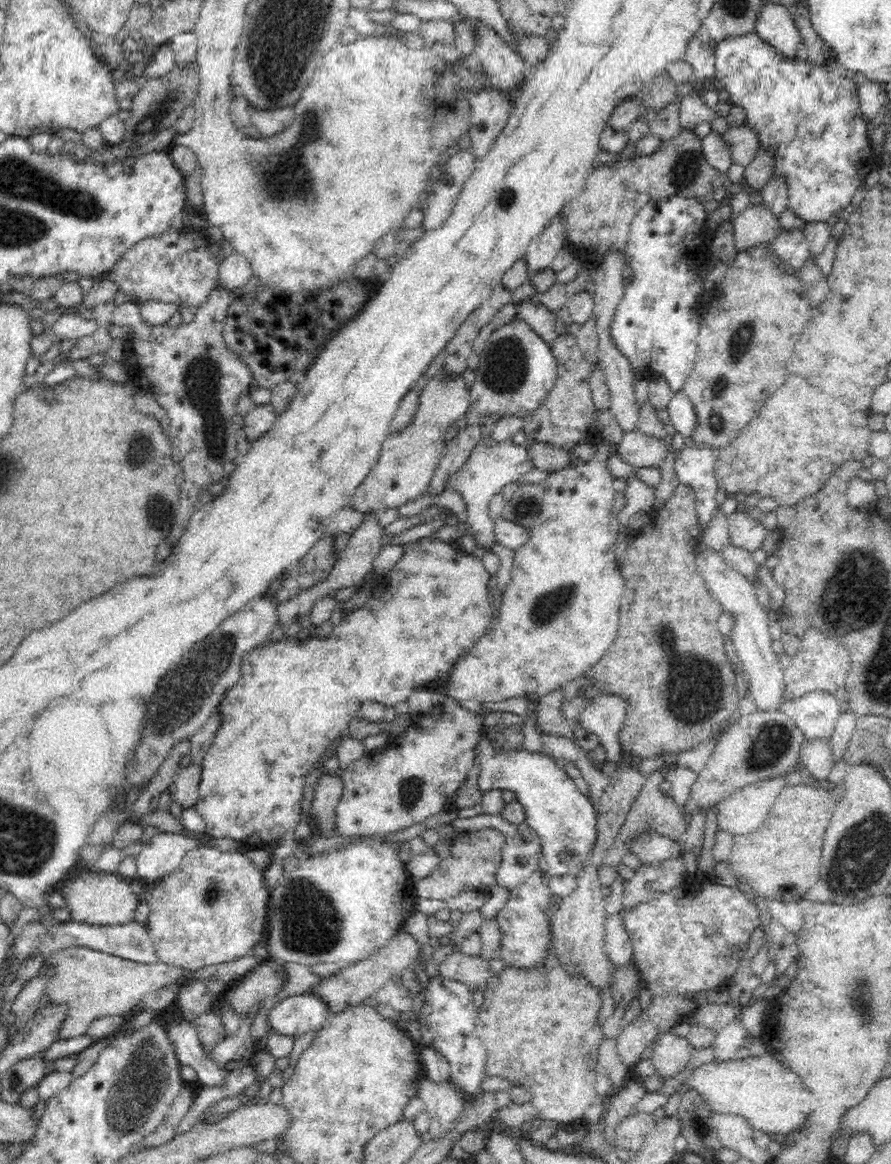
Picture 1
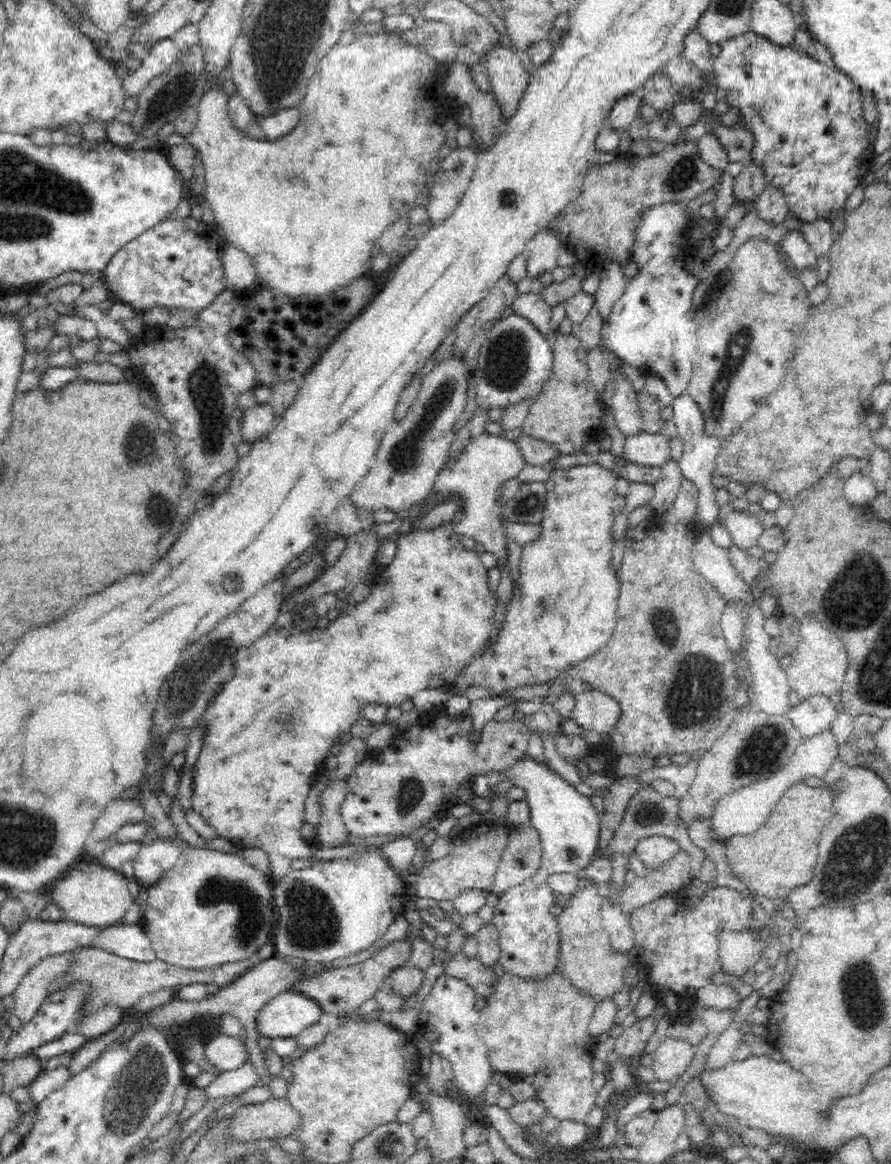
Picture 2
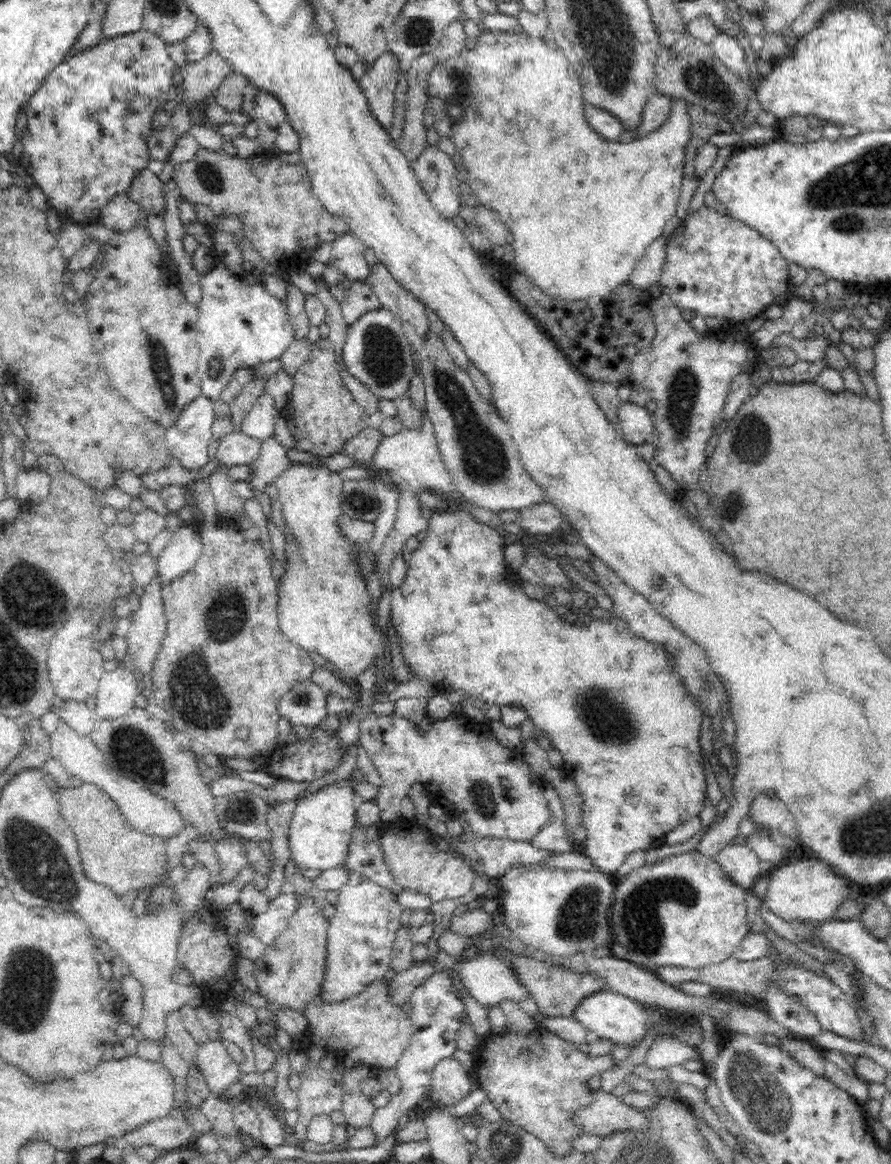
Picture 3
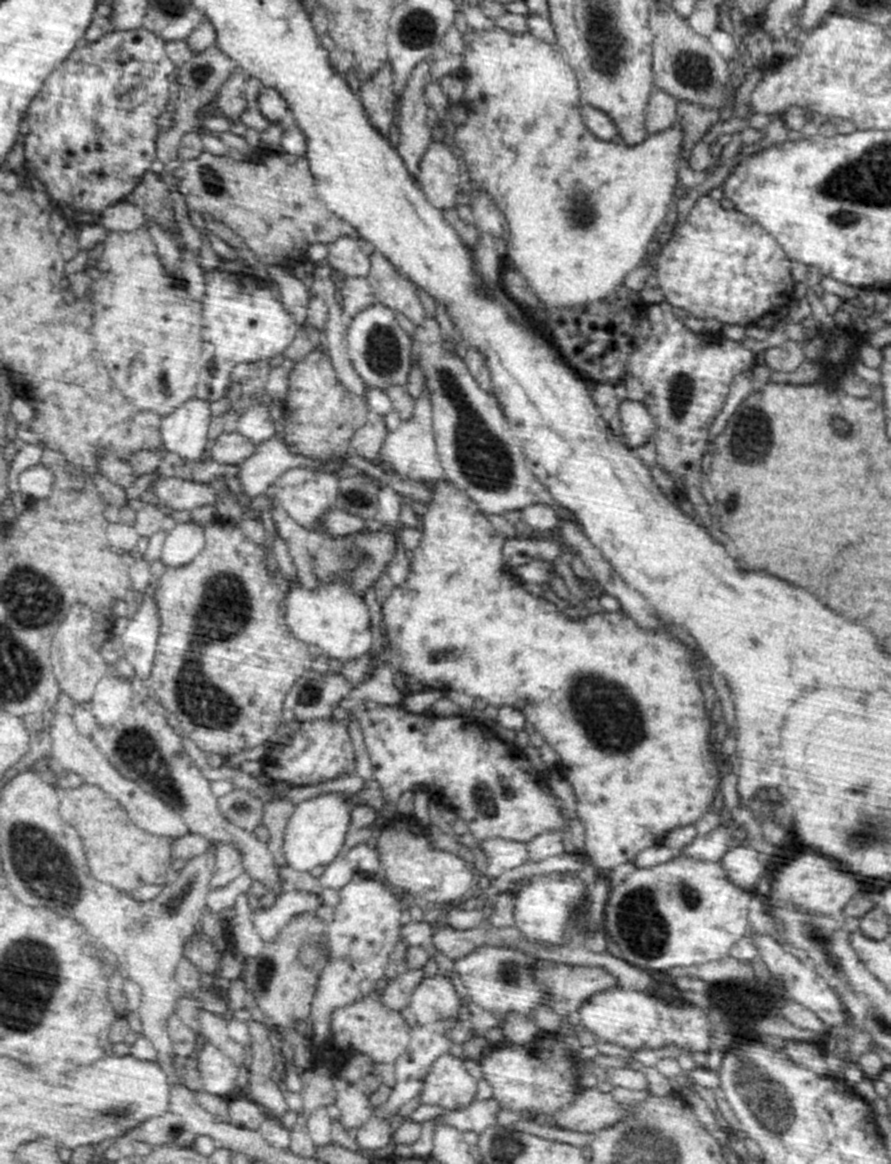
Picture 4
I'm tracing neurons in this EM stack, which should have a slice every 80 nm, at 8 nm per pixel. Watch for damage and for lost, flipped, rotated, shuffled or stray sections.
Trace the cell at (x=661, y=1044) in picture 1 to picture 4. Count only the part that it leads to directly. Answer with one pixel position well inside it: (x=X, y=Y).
(x=219, y=1074)

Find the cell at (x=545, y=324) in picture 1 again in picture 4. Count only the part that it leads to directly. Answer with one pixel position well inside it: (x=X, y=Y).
(x=358, y=294)

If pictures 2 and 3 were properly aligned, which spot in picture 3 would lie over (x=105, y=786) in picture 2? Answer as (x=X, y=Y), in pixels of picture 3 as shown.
(x=785, y=786)

